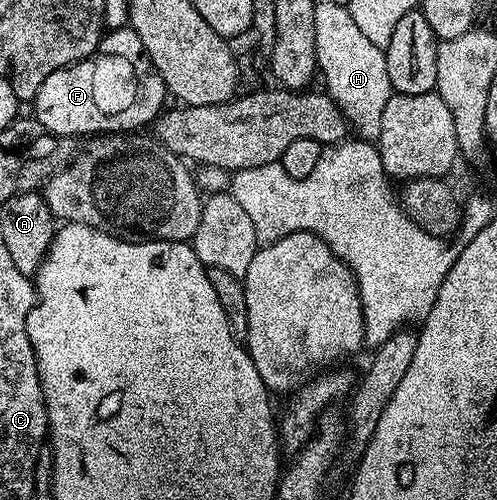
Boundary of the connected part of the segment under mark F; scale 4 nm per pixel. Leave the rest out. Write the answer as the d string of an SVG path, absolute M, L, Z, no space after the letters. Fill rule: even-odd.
M125 25L109 30L93 55L50 73L42 81L42 89L38 89L34 100L34 118L57 137L132 133L147 128L165 110L164 99L162 77L148 60L138 33Z

